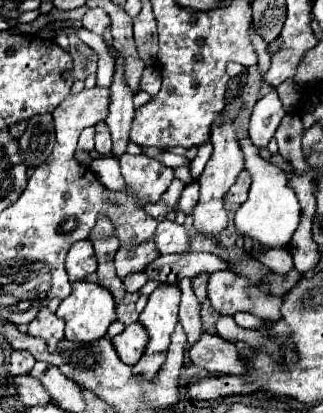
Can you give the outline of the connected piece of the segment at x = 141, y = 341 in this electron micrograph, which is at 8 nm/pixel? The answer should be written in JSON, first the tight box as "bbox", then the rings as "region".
{"bbox":[113,321,149,365],"region":[[[135,321],[129,327],[125,327],[123,333],[119,333],[117,337],[113,337],[113,345],[115,345],[117,355],[125,363],[129,363],[129,365],[133,365],[133,363],[137,363],[141,359],[141,355],[145,353],[145,343],[147,341],[149,341],[149,335],[141,327],[139,321]]]}

